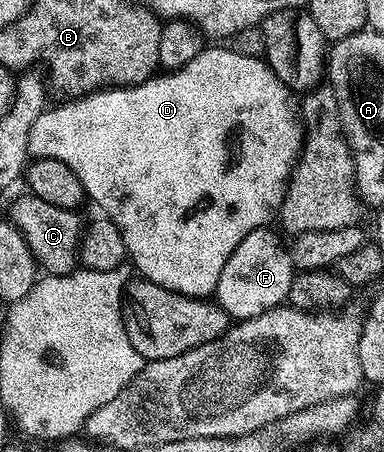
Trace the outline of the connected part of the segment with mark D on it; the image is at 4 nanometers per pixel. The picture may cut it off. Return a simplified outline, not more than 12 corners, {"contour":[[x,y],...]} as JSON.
{"contour":[[205,47],[44,109],[138,276],[207,299],[305,134]]}

